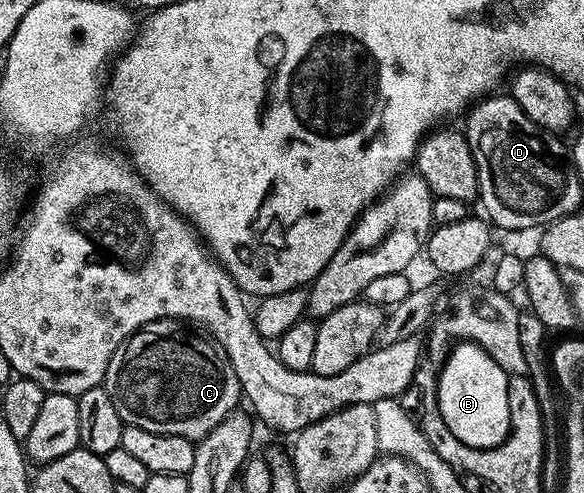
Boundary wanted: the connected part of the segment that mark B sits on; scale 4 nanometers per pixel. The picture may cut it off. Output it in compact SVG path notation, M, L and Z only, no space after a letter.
M458 341L448 352L437 378L438 410L443 423L471 448L486 450L503 444L511 424L508 382L511 375L474 342Z

